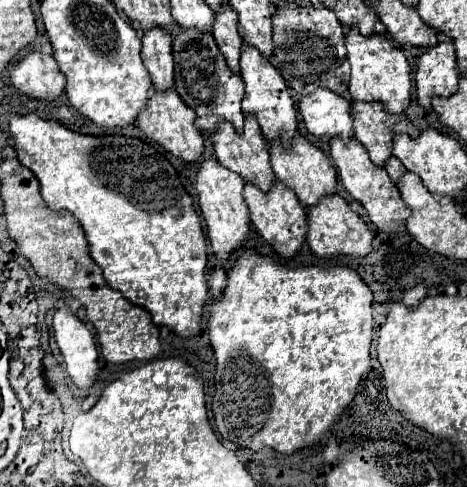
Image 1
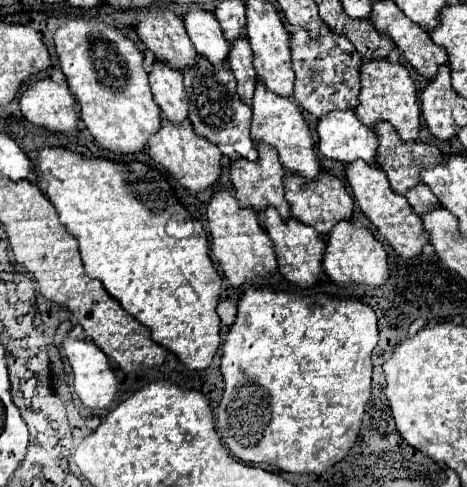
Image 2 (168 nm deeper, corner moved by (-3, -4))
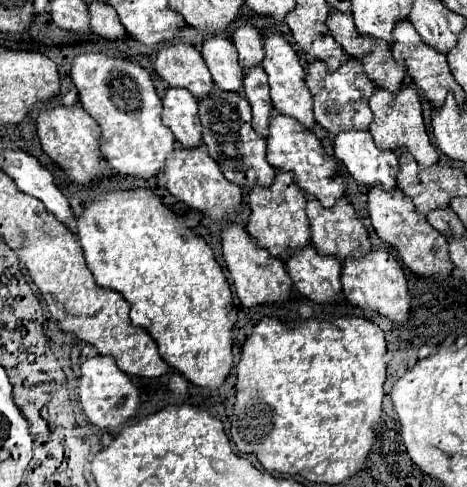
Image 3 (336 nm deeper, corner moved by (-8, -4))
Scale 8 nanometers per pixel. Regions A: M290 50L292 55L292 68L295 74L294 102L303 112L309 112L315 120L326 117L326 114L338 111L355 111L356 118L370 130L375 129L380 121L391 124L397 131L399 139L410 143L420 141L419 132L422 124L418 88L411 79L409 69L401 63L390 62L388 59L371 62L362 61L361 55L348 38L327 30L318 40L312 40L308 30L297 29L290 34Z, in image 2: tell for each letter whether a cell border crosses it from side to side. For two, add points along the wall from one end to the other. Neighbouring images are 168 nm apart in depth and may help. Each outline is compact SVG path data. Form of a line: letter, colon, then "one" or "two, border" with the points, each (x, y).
A: two, border (362, 61), (359, 69), (361, 86), (359, 104), (353, 110)

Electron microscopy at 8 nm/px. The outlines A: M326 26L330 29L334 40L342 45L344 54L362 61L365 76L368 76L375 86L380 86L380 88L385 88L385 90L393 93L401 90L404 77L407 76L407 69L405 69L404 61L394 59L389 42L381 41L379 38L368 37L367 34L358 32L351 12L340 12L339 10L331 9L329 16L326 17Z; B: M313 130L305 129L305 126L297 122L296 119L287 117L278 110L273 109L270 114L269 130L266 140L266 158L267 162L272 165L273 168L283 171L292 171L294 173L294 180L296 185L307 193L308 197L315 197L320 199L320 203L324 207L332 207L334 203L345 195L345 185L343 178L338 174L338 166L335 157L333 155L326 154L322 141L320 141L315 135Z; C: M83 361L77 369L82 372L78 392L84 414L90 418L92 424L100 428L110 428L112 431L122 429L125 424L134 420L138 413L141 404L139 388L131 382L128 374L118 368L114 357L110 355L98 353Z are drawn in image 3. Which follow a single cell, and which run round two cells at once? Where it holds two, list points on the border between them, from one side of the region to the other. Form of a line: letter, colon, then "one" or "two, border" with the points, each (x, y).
A: one
B: one
C: one

